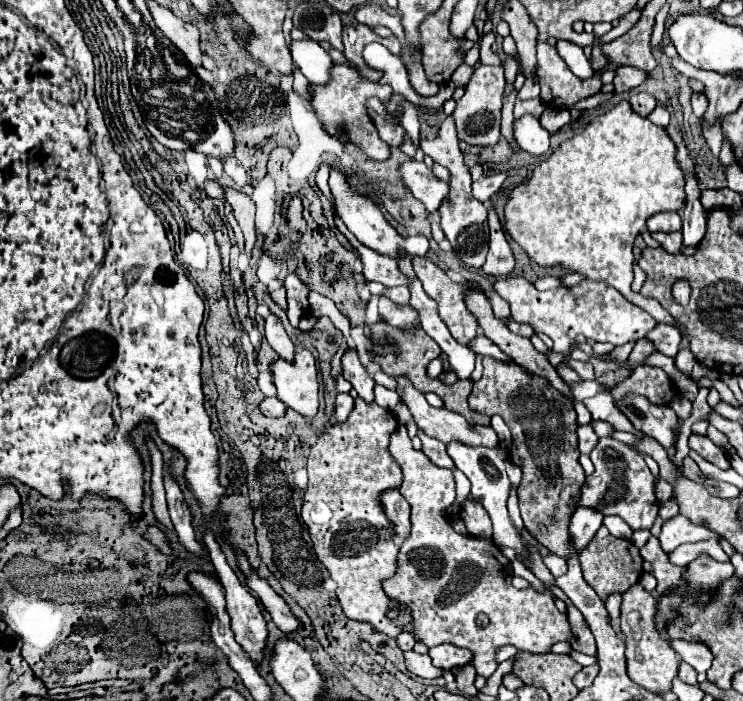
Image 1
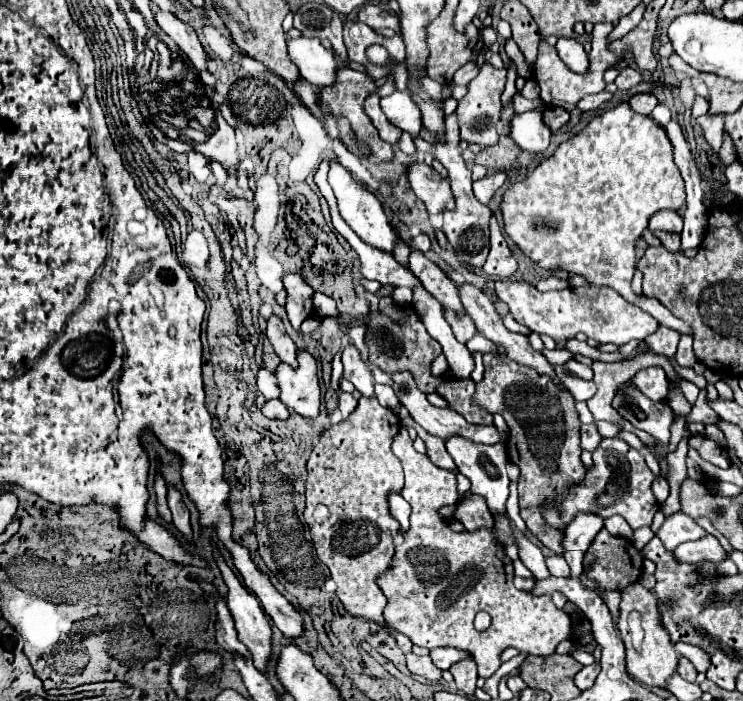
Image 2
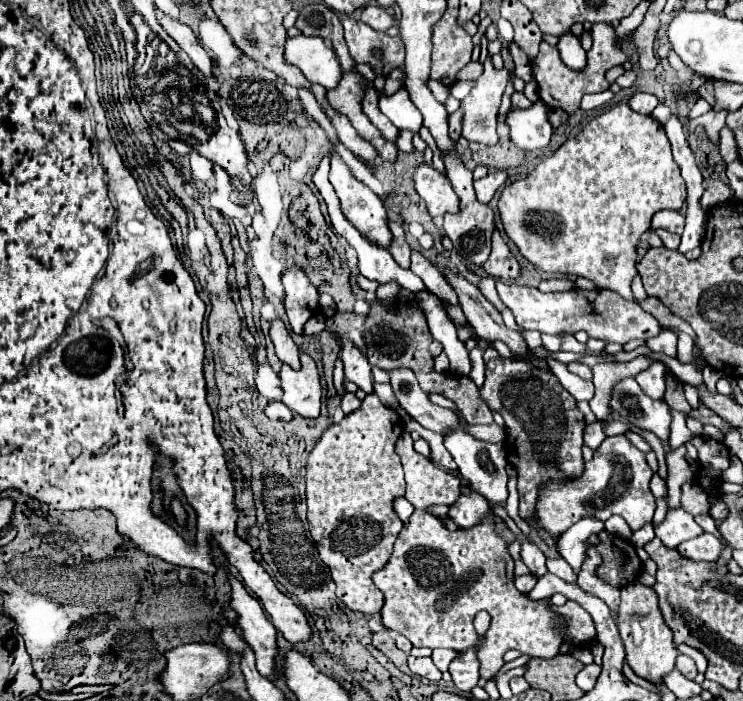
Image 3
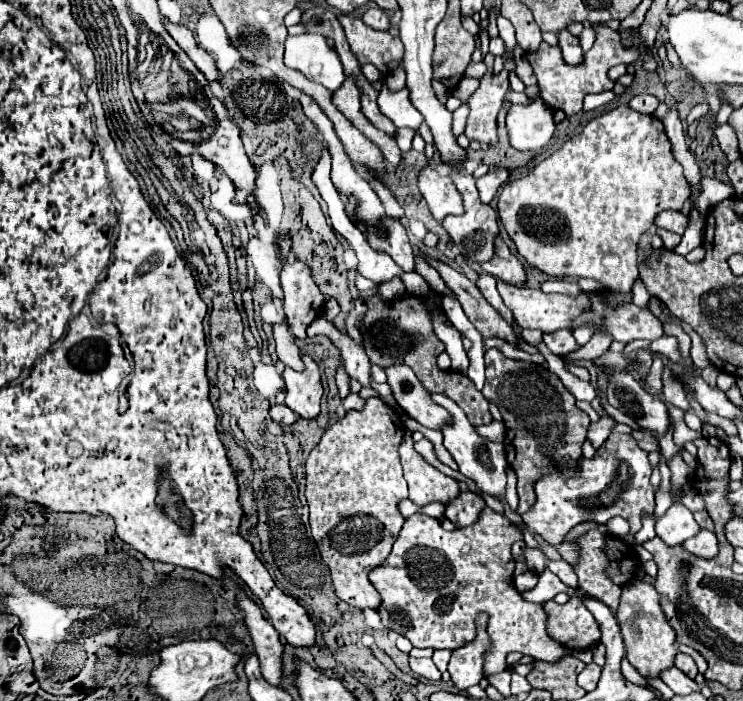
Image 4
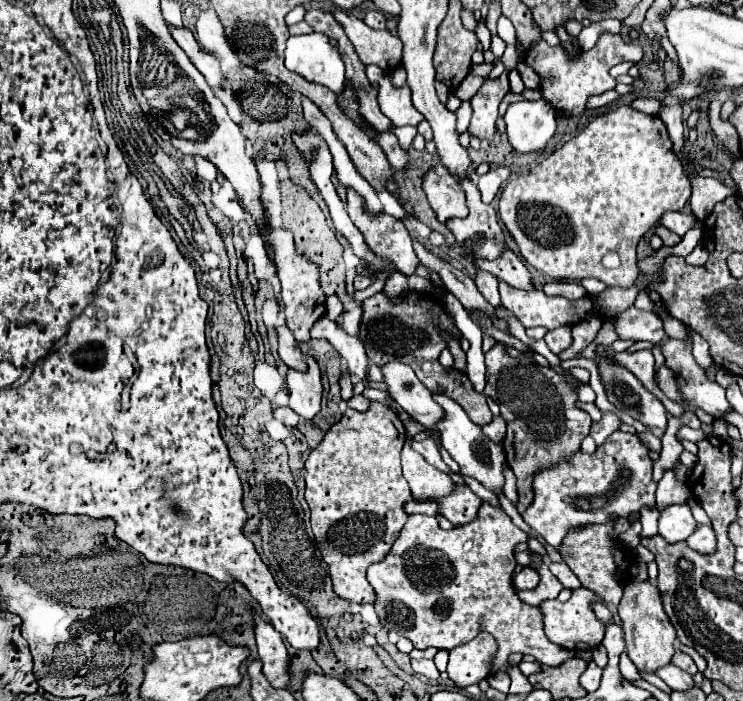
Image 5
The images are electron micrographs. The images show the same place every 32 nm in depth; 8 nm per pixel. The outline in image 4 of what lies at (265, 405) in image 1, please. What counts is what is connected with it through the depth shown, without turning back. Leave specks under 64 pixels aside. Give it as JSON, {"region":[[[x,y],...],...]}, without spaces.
{"region":[[[272,406],[270,408],[270,416],[272,416],[272,420],[276,420],[276,422],[282,422],[282,424],[294,424],[300,416],[296,416],[296,412],[292,412],[288,406]]]}

